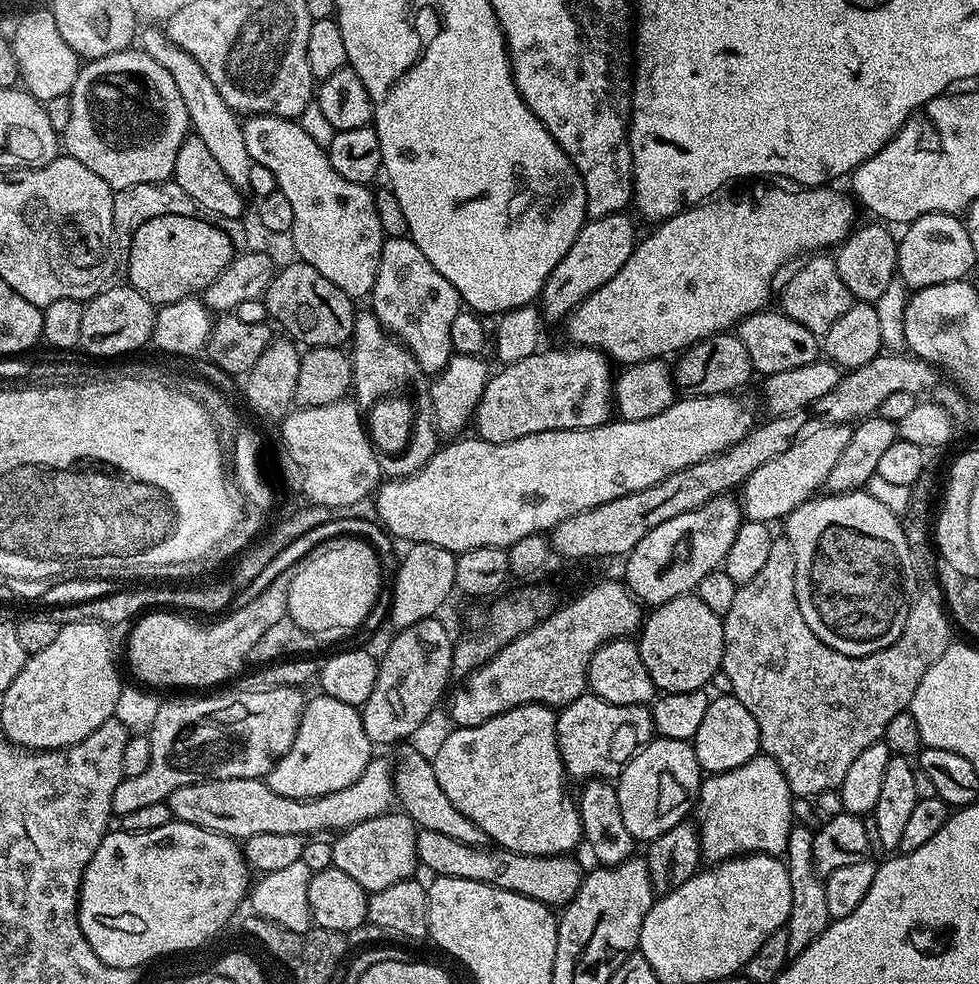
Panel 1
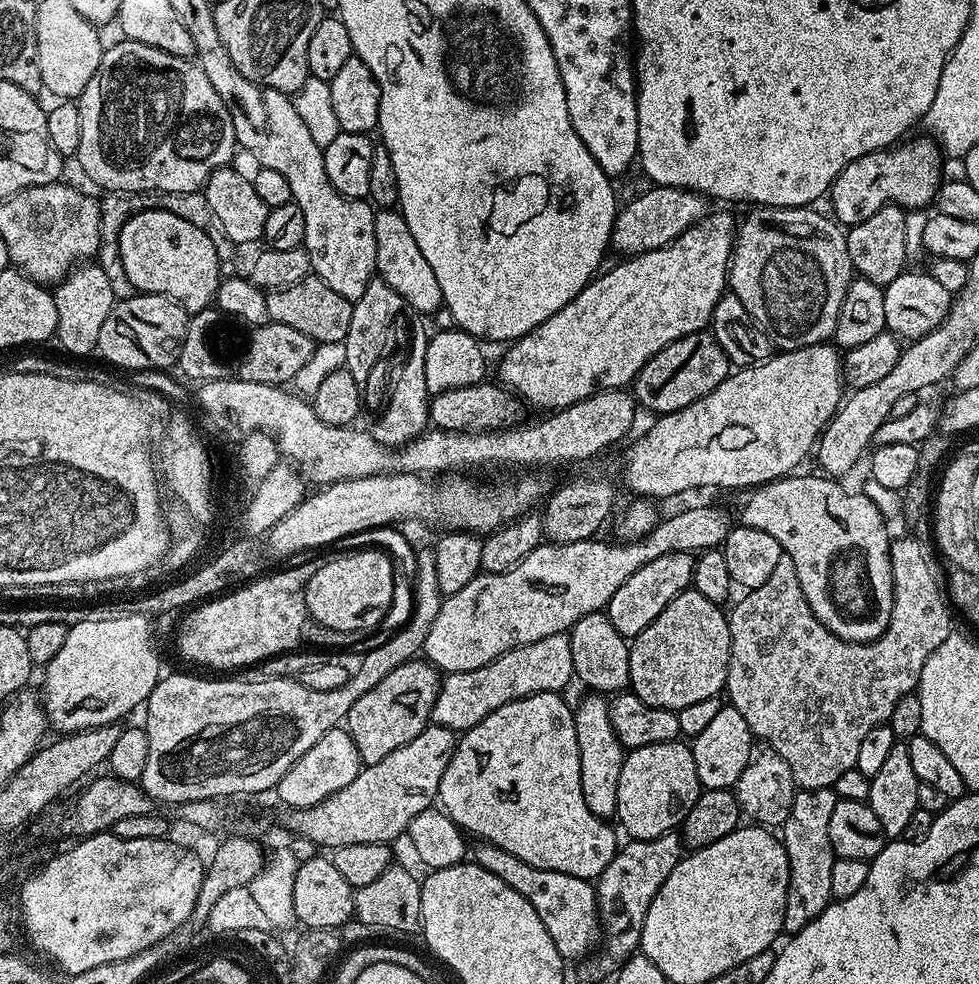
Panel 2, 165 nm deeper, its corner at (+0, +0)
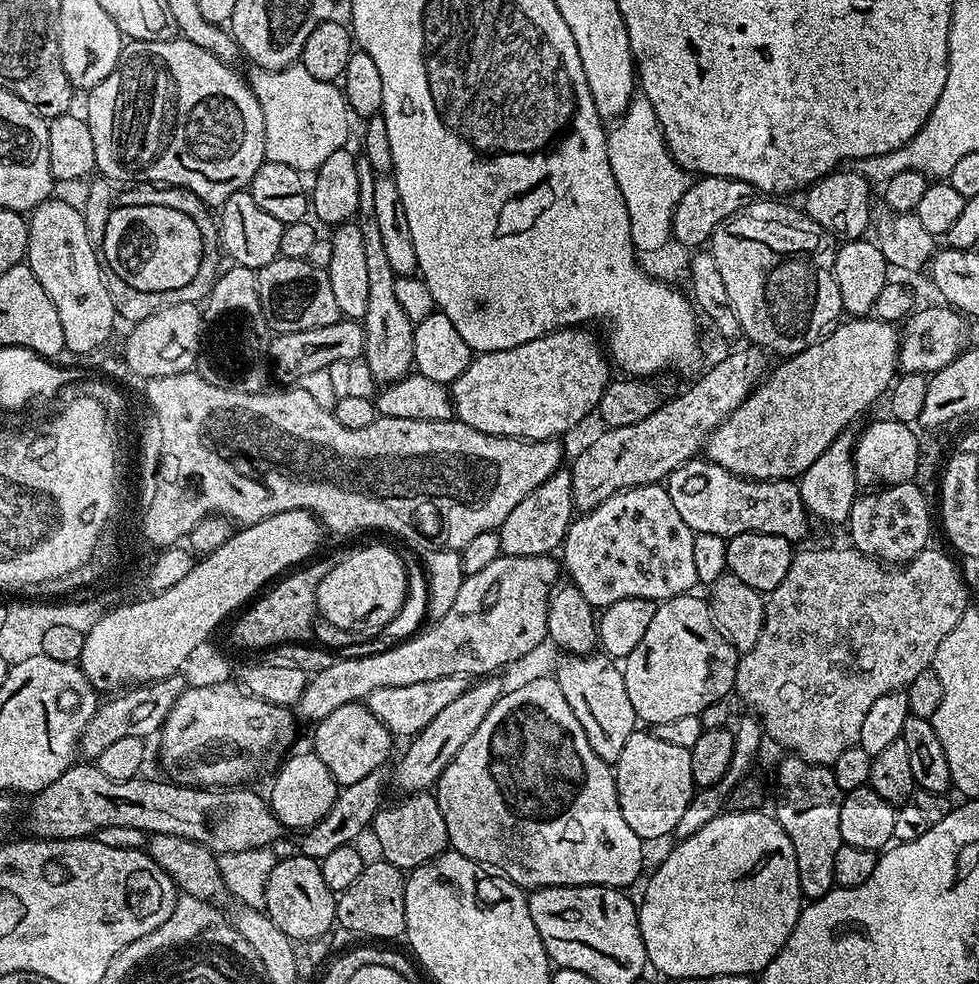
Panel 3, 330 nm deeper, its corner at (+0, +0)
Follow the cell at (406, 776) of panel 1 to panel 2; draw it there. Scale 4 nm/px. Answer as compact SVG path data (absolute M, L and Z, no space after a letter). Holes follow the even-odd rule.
M487 842L477 845L475 863L480 864L482 870L490 870L490 874L502 878L506 886L518 890L518 894L534 906L538 918L542 918L542 926L546 926L546 934L554 938L554 946L558 946L558 954L565 961L579 961L593 951L602 924L596 908L596 886L593 881L574 878L574 874L562 874L558 870L530 866L530 862L522 862L522 858L514 858L514 854Z

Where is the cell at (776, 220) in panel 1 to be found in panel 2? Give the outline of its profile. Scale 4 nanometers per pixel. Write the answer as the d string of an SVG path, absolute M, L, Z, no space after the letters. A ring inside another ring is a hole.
M713 211L703 220L699 220L690 230L686 230L678 238L674 238L674 242L670 242L658 250L650 250L637 256L621 259L619 261L621 264L614 265L609 272L607 270L601 271L573 300L566 302L566 306L562 306L562 310L558 310L558 314L550 314L550 318L546 318L546 322L539 324L534 331L526 333L518 340L511 341L505 347L508 349L505 350L504 357L500 360L499 383L519 397L525 405L533 404L536 408L548 408L544 410L569 408L574 402L578 402L582 398L590 398L596 392L603 392L605 388L627 389L635 381L636 375L642 370L642 366L646 366L646 362L650 358L654 358L654 354L658 354L658 350L670 346L670 342L678 342L678 338L705 331L711 325L714 306L718 306L718 302L726 295L726 289L729 287L728 265L732 258L734 243L734 220L732 224L731 214L715 212Z

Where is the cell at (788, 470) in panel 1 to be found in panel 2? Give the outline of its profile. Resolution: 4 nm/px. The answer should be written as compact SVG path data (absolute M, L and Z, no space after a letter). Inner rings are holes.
M684 508L673 516L661 519L655 527L637 540L624 540L620 544L607 544L601 538L591 538L569 544L553 544L542 542L518 566L506 570L502 574L483 573L466 582L462 590L452 596L444 596L438 618L434 618L434 626L430 626L430 634L426 634L423 655L429 664L441 673L465 672L478 670L478 666L486 666L494 662L502 654L514 650L518 646L526 646L538 642L542 638L550 638L550 634L567 633L578 622L578 618L586 618L586 614L605 611L612 595L646 562L654 562L654 558L662 558L671 552L691 552L699 554L709 548L720 548L730 531L728 516L720 508Z

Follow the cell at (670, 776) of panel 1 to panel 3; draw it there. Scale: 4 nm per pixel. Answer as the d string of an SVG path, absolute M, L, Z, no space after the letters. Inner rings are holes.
M637 730L630 734L630 738L626 738L626 746L616 759L614 771L618 806L630 830L634 830L634 834L638 834L638 838L645 842L660 840L663 836L671 837L697 791L691 751L682 746L673 746L670 742L662 742L662 738L653 736L651 731Z

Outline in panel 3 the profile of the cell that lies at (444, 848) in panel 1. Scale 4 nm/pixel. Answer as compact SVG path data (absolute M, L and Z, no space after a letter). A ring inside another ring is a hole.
M431 791L427 792L418 792L415 794L407 795L404 800L400 801L398 804L394 805L393 808L388 808L389 806L381 807L380 811L377 812L374 819L372 819L372 823L370 825L371 835L376 835L376 844L380 847L379 855L386 862L390 862L394 866L398 866L402 870L411 870L417 868L418 866L422 866L426 862L430 862L436 856L441 856L444 851L449 847L448 835L446 834L446 821L442 818L442 810L438 806L438 802L436 801L435 795Z

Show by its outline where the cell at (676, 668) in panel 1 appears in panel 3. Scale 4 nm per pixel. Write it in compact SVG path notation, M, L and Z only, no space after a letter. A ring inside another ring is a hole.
M685 594L659 601L646 634L642 634L638 646L634 646L634 650L630 650L630 654L622 661L626 694L641 725L674 722L677 718L687 718L690 714L699 716L702 710L706 710L706 706L724 700L727 692L731 693L735 689L738 651L716 627L709 601L704 596L696 595Z

